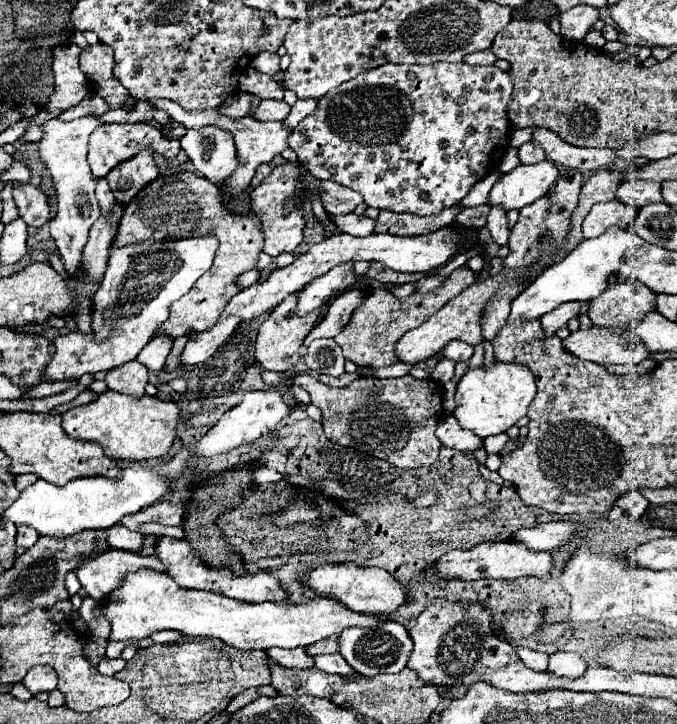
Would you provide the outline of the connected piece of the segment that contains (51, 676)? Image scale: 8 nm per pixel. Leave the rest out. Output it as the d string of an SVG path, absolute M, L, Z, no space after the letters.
M35 665L27 671L23 685L37 695L39 691L53 691L57 687L57 673L51 665Z

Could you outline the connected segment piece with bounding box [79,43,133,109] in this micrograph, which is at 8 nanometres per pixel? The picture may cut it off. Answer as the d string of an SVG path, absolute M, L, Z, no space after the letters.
M95 43L85 49L81 49L79 55L79 67L85 73L85 77L91 83L91 89L105 99L109 109L123 107L129 99L129 91L123 89L123 85L113 75L113 49L105 43Z

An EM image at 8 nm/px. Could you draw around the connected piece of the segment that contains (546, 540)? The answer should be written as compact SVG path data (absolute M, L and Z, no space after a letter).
M567 521L557 523L539 523L535 527L523 527L517 529L511 537L515 543L523 543L527 549L533 551L551 551L563 543L567 543L573 537L573 531L577 527Z

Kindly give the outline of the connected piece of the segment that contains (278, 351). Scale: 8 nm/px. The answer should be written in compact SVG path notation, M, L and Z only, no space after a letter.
M293 293L289 299L281 301L281 305L277 305L277 309L273 309L271 315L267 317L267 321L259 327L259 335L257 335L257 341L255 341L255 361L267 371L285 373L293 365L297 365L301 343L307 337L307 333L315 327L315 321L319 319L317 313L309 313L305 317L297 317L293 313L295 301L297 301L297 295Z

